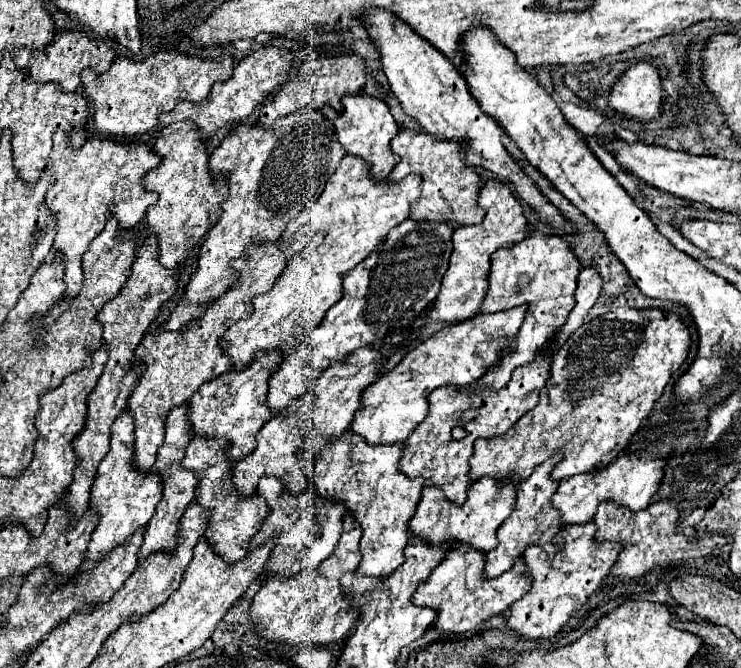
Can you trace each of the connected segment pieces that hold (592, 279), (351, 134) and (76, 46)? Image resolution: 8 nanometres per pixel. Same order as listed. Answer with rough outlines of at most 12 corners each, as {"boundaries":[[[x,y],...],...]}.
{"boundaries":[[[592,269],[578,275],[576,307],[556,331],[564,343],[584,323],[600,293],[600,277]],[[346,95],[334,121],[348,155],[384,181],[400,157],[384,101]],[[58,33],[28,67],[32,81],[52,81],[66,93],[80,71],[100,75],[116,59],[102,39]]]}

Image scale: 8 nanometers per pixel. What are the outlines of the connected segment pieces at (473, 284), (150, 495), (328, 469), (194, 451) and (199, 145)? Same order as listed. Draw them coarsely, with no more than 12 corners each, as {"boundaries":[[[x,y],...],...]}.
{"boundaries":[[[486,181],[480,225],[456,227],[428,319],[472,319],[490,255],[526,237],[504,181]],[[128,411],[90,489],[98,515],[78,575],[94,569],[152,519],[156,473],[128,463]],[[344,431],[318,459],[316,495],[364,529],[356,575],[402,565],[424,479],[404,445]],[[192,439],[182,467],[198,479],[210,515],[208,545],[226,565],[248,553],[268,517],[258,495],[242,497],[220,439]],[[172,123],[154,143],[146,231],[182,267],[218,223],[228,187],[206,141]]]}

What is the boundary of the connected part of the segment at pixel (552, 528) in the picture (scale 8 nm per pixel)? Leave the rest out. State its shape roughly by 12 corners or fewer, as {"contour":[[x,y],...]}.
{"contour":[[544,461],[520,487],[498,527],[484,579],[500,577],[530,545],[556,553],[558,483]]}

